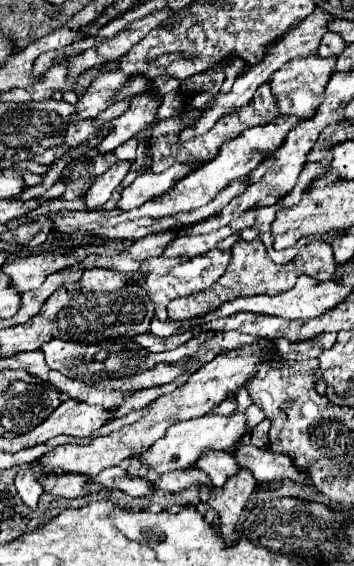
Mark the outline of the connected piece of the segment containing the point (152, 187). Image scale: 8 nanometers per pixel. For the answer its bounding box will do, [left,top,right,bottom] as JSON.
[116,163,192,211]

